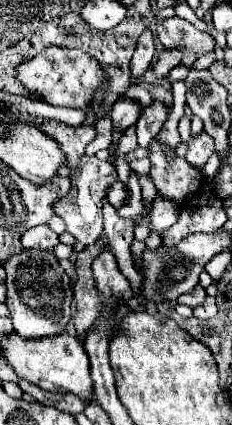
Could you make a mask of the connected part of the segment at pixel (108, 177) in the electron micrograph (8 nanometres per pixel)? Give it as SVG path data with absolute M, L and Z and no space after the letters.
M83 156L77 162L77 170L73 172L71 178L73 178L73 188L69 190L69 196L65 196L65 200L57 200L57 204L53 206L55 214L63 218L63 222L67 224L67 230L77 238L77 242L85 246L95 244L103 234L101 198L105 198L109 186L117 182L117 170L107 160L99 160L95 156Z

